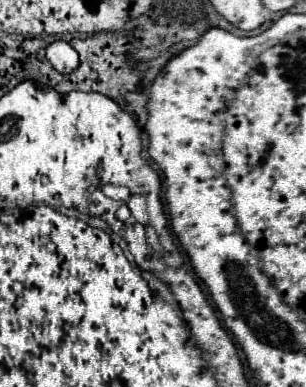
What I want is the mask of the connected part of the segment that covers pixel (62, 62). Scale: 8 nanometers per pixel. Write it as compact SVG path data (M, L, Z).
M54 41L46 47L44 51L46 55L46 61L56 69L60 71L62 75L74 71L78 67L78 53L66 43L66 41Z

